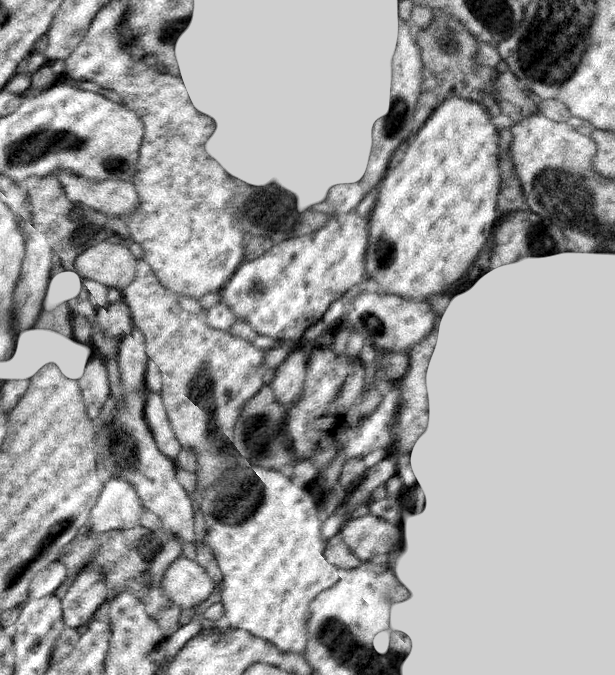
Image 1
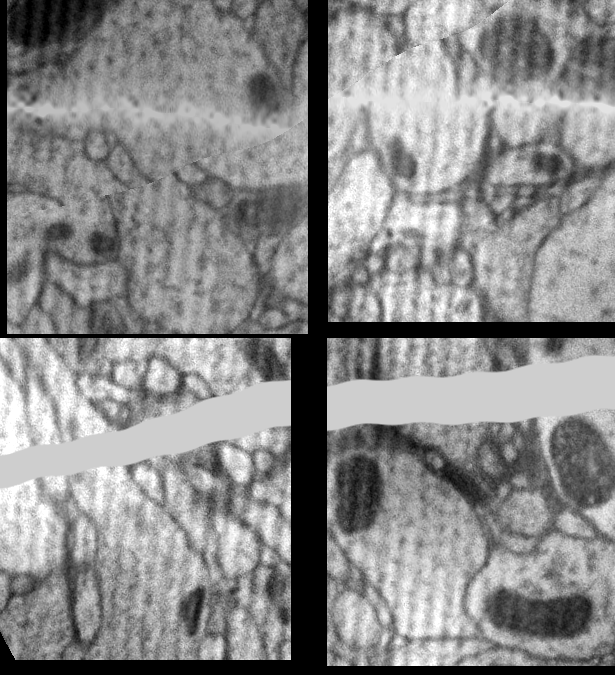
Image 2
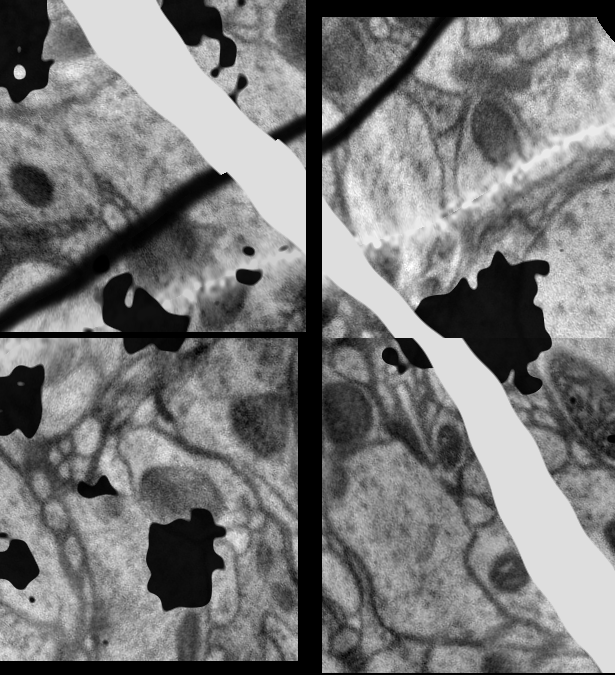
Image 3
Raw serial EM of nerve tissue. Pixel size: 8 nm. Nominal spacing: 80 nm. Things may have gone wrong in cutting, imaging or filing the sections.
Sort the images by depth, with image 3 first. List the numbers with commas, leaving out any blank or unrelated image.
3, 1, 2

